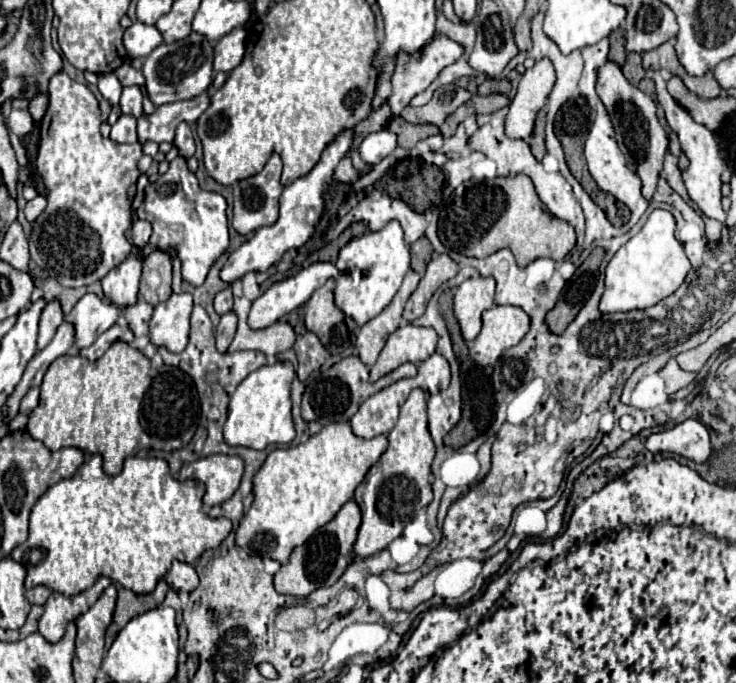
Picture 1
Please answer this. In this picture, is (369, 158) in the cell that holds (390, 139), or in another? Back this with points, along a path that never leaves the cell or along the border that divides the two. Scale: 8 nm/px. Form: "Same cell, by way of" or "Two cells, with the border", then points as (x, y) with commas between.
Same cell, by way of (378, 147)

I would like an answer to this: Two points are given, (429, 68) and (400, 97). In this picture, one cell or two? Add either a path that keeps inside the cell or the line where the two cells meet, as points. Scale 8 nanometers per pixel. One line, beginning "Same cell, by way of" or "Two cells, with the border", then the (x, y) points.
Same cell, by way of (413, 82)

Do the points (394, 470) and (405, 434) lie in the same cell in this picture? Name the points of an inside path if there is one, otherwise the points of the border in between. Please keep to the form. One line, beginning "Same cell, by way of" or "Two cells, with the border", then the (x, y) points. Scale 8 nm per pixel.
Same cell, by way of (407, 453)

